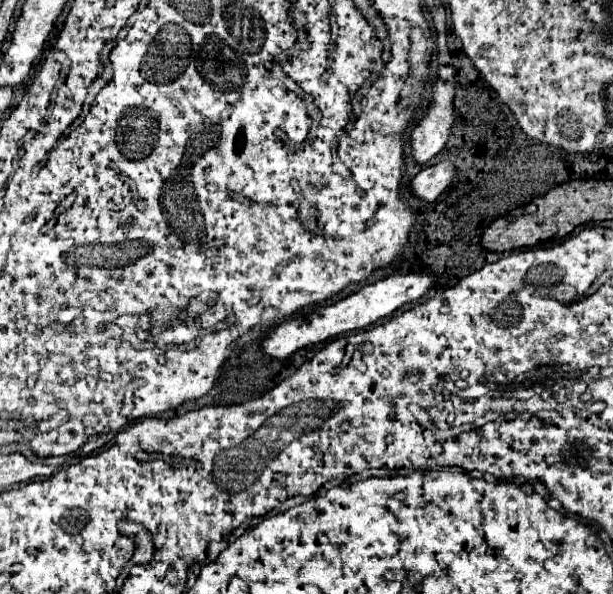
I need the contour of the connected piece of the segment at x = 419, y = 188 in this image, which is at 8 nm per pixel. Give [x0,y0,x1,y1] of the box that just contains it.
[409,161,455,203]

